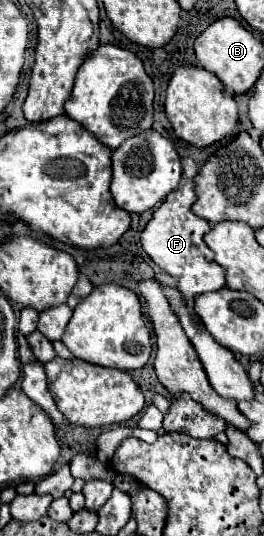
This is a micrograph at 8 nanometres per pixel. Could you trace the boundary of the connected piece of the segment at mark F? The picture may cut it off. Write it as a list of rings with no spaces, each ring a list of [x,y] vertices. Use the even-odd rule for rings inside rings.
[[[185,157],[183,159],[183,177],[181,177],[179,187],[175,191],[171,191],[165,197],[165,201],[155,209],[153,219],[147,223],[147,227],[141,233],[143,251],[165,273],[169,273],[169,275],[179,279],[177,289],[183,293],[183,297],[187,301],[187,307],[189,307],[189,311],[191,311],[191,315],[195,319],[197,319],[197,315],[193,313],[193,299],[195,299],[195,295],[207,293],[207,291],[219,291],[225,285],[223,269],[219,265],[215,265],[213,251],[203,241],[203,237],[211,229],[211,225],[191,211],[191,205],[197,199],[195,183],[193,183],[197,173],[199,173],[197,163],[193,159],[189,159],[189,157]]]

